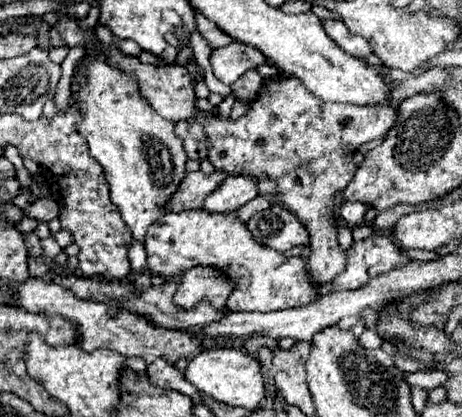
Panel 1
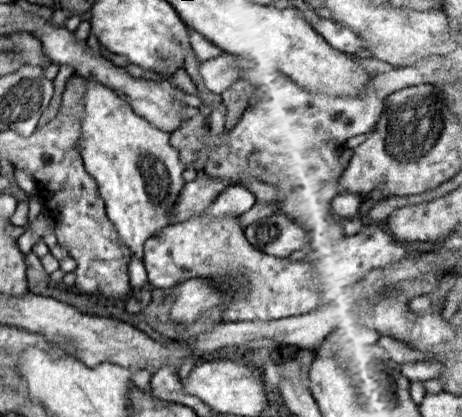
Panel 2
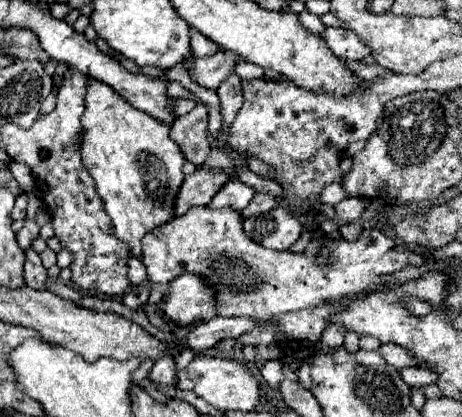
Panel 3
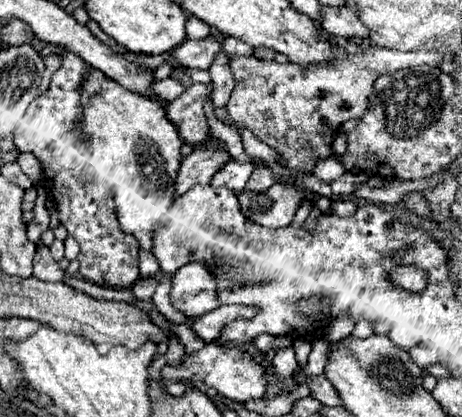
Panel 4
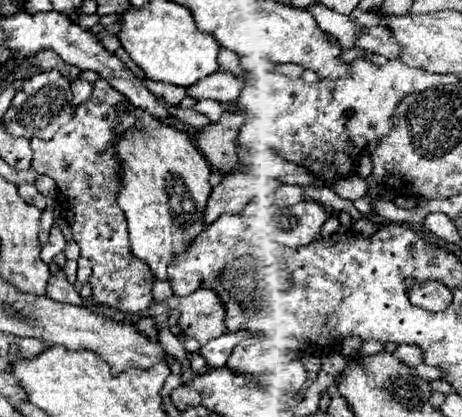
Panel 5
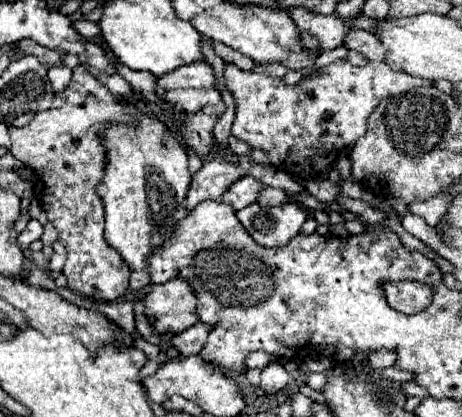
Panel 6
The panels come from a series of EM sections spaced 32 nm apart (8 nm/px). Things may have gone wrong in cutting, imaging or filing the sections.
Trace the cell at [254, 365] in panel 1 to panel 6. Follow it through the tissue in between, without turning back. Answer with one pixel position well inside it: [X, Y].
[200, 382]

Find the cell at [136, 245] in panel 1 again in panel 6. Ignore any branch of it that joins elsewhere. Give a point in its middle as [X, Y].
[140, 280]

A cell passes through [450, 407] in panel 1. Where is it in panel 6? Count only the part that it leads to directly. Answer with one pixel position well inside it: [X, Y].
[444, 416]

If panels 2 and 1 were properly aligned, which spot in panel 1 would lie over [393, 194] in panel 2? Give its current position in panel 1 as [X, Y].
[400, 202]

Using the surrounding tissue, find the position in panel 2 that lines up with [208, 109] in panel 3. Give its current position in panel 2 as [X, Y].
[210, 115]

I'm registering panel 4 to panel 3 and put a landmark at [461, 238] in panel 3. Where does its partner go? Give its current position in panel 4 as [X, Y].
[458, 212]

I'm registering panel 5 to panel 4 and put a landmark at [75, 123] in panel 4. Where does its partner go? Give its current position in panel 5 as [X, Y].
[102, 151]

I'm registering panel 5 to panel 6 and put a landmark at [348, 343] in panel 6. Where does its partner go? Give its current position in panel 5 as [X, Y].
[370, 340]

